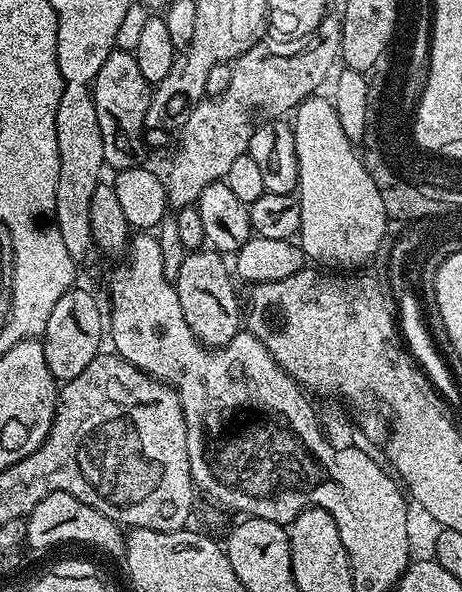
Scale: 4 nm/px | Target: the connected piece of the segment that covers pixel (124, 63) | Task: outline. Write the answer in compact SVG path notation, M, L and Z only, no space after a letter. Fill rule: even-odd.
M115 50L108 54L104 66L96 74L92 85L96 122L100 122L100 138L104 138L104 158L107 169L137 168L148 155L144 133L144 118L148 114L152 86L140 74L133 52Z

